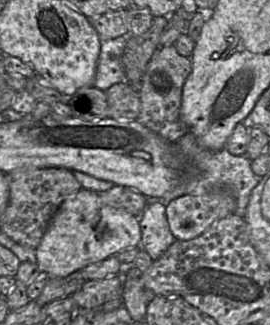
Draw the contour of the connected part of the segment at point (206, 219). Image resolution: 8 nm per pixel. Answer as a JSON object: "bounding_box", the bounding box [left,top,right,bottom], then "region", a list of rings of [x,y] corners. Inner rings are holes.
{"bounding_box":[165,189,235,241],"region":[[[217,189],[202,195],[179,196],[167,203],[165,215],[175,239],[187,241],[234,213],[235,208],[233,194],[227,189]]]}

